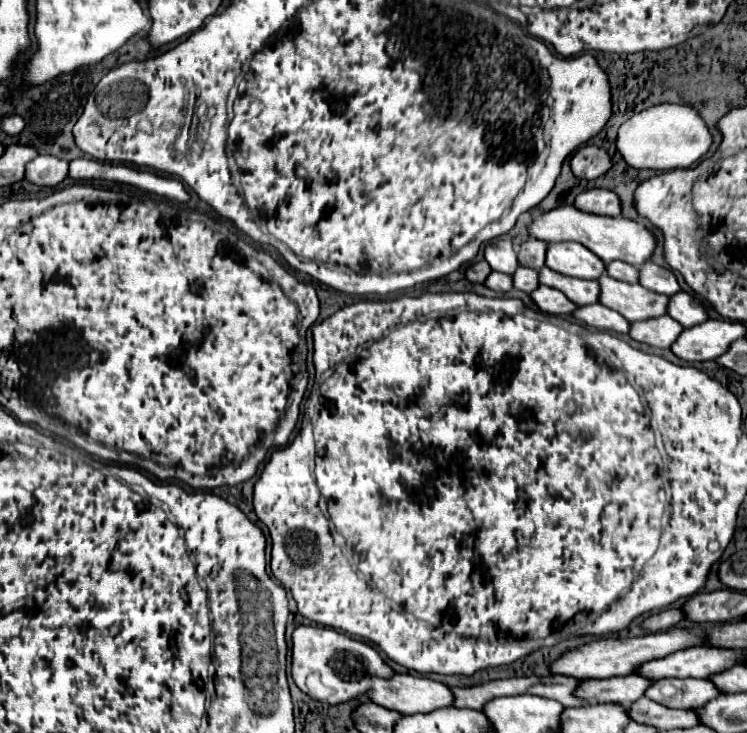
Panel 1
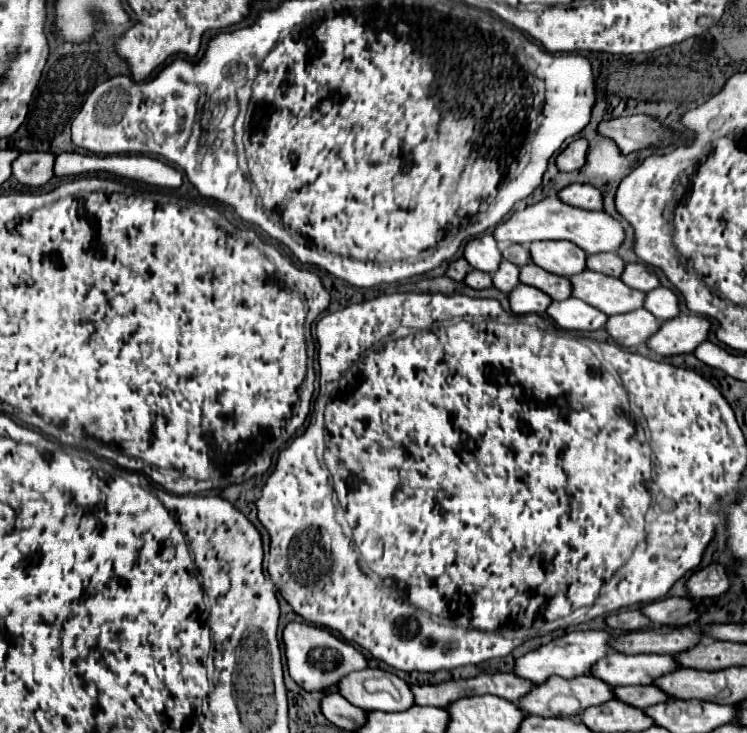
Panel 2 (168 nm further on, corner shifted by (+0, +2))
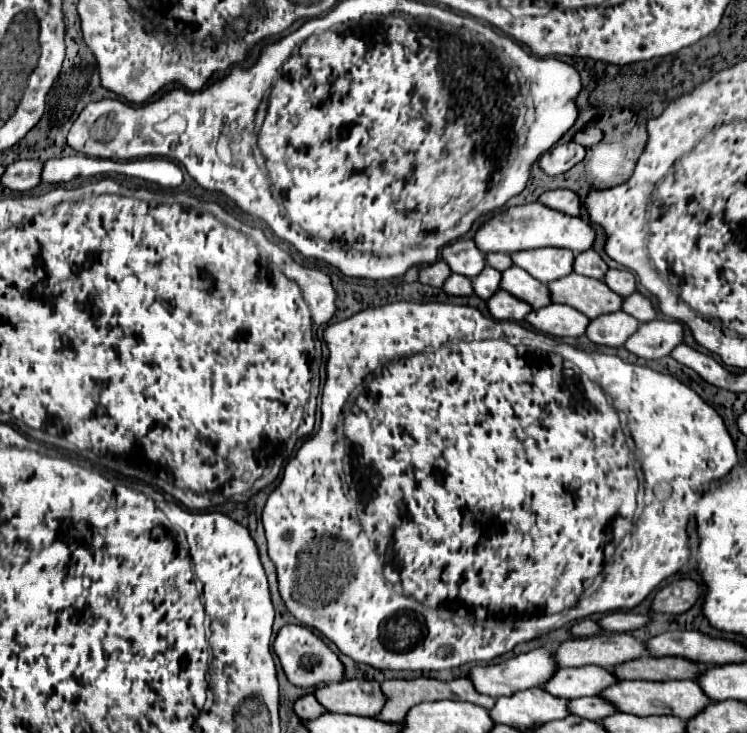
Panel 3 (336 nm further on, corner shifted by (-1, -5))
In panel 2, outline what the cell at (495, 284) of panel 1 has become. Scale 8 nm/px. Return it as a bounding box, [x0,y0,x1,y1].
[464,269,492,289]

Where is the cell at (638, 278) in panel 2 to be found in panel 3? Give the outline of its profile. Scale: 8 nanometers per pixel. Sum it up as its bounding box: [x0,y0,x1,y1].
[605,270,637,296]

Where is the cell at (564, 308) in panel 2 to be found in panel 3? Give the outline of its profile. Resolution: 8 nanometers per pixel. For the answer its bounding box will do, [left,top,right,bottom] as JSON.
[527,304,589,336]

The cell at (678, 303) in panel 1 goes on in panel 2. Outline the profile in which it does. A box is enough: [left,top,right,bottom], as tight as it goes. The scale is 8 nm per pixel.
[644,287,680,321]

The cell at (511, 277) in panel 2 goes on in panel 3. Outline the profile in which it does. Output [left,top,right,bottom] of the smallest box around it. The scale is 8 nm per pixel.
[473,266,501,300]

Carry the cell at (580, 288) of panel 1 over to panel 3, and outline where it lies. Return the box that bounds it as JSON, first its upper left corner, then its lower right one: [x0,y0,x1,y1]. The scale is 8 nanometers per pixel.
[501,266,551,308]

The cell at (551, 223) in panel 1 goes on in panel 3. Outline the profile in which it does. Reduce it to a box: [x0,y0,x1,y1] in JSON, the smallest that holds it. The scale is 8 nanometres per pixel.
[475,202,597,254]

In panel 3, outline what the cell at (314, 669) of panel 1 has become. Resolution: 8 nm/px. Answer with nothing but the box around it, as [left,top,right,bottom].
[273,624,345,688]

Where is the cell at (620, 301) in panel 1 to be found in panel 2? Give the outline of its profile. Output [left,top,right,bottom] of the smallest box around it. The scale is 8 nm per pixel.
[568,269,644,315]

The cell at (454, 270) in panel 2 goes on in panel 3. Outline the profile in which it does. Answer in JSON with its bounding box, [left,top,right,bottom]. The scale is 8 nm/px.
[419,260,451,288]

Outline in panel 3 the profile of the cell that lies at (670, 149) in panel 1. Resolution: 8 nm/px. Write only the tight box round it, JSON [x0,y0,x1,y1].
[573,128,603,148]

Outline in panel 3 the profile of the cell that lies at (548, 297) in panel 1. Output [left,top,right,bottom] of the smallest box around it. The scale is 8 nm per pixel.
[487,290,533,322]

